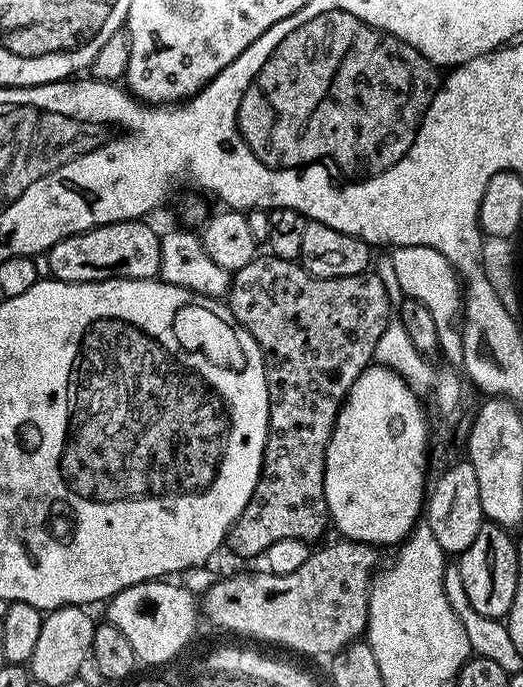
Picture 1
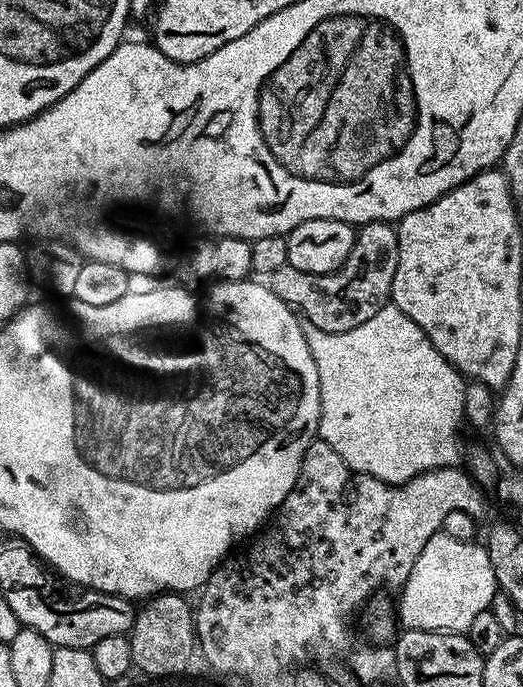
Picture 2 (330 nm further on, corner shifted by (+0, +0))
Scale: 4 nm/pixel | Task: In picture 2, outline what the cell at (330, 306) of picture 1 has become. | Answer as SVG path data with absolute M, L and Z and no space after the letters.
M375 220L357 231L354 246L338 270L330 274L310 274L287 264L274 270L266 283L274 294L278 294L278 298L299 310L311 327L323 332L345 332L374 318L374 314L389 303L394 270L398 270L396 228L391 223Z

